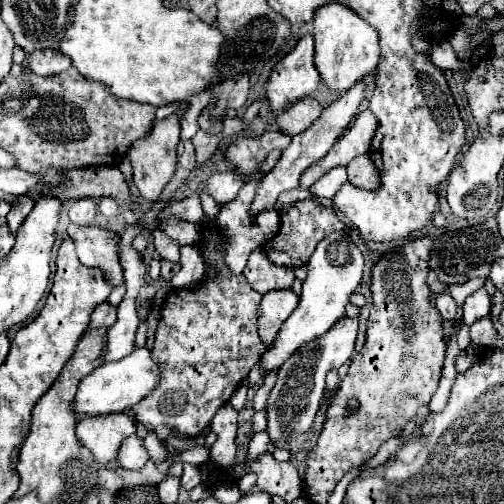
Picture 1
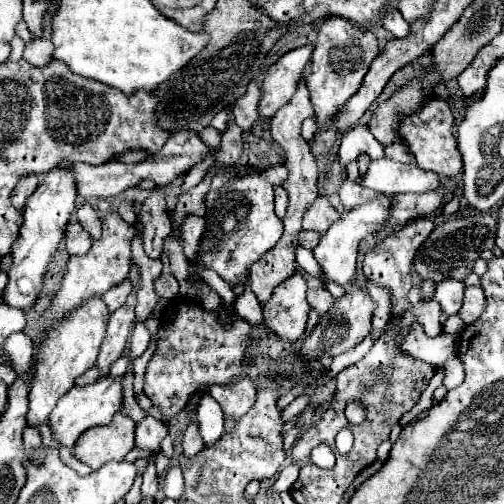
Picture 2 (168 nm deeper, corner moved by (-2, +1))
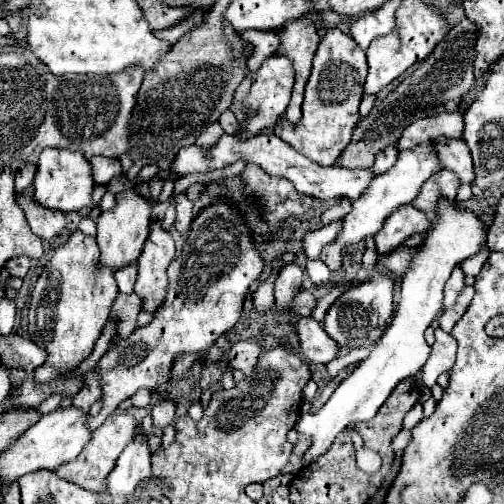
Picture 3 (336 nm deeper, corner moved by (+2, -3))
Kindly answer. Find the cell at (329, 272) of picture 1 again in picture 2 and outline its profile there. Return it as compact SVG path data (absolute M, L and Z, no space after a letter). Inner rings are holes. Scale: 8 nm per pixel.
M378 196L378 198L374 198L374 200L368 200L366 204L360 204L358 208L352 208L352 210L344 212L344 214L330 226L330 230L328 230L326 234L322 234L320 244L314 248L314 256L316 256L318 264L320 264L322 270L324 270L324 276L326 276L324 282L332 280L332 282L336 282L336 284L340 284L340 286L346 286L346 284L350 284L350 282L354 280L354 274L356 274L356 256L358 256L358 244L360 244L360 240L362 240L364 236L370 236L370 234L374 234L374 232L380 232L382 228L388 226L392 204L394 204L394 196Z

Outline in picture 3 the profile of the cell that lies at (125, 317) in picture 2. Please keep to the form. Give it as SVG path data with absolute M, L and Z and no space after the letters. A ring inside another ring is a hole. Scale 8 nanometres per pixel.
M88 370L84 376L84 386L80 388L80 392L74 396L72 404L78 404L78 408L90 408L100 396L102 396L102 378L96 370Z

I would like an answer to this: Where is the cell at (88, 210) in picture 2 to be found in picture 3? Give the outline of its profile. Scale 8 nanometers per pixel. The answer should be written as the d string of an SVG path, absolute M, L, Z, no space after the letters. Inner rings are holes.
M78 230L54 252L50 264L44 266L34 286L28 312L28 334L34 344L48 352L46 362L34 370L36 384L50 384L58 380L58 374L76 370L90 356L102 334L118 288L114 272L96 270L98 256L96 238Z

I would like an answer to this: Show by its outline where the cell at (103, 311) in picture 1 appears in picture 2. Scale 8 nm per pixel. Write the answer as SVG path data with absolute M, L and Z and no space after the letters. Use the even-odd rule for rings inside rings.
M126 278L126 280L122 280L122 284L116 284L114 288L110 288L102 296L102 300L108 304L110 312L114 312L116 308L120 308L126 302L126 298L132 294L132 290L134 290L134 284L130 284L130 278Z

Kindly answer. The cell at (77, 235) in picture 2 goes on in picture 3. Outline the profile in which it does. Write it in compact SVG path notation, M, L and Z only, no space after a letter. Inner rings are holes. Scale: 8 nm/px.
M26 188L26 192L22 192L22 194L18 194L16 202L26 212L28 224L38 238L52 240L66 230L64 214L62 212L46 212L46 208L38 208L38 204L34 204L34 200L30 200L30 188Z

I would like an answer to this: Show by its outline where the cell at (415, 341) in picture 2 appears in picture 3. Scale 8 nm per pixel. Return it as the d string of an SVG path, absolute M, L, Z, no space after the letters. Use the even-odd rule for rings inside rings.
M440 200L438 218L434 224L430 224L422 248L418 250L418 254L410 262L410 268L404 274L398 312L390 328L384 332L380 344L370 352L366 360L360 362L360 366L346 380L342 380L342 384L334 390L332 398L316 414L302 414L298 418L294 426L296 432L310 434L312 438L312 446L302 456L304 468L310 466L312 462L318 462L320 456L324 456L332 446L336 434L342 432L348 424L366 422L374 418L374 414L390 396L394 386L406 376L414 376L426 364L432 348L424 340L424 330L442 310L444 284L450 278L450 272L456 268L456 264L480 252L484 244L486 244L486 230L482 220L468 210L460 210L456 202Z

